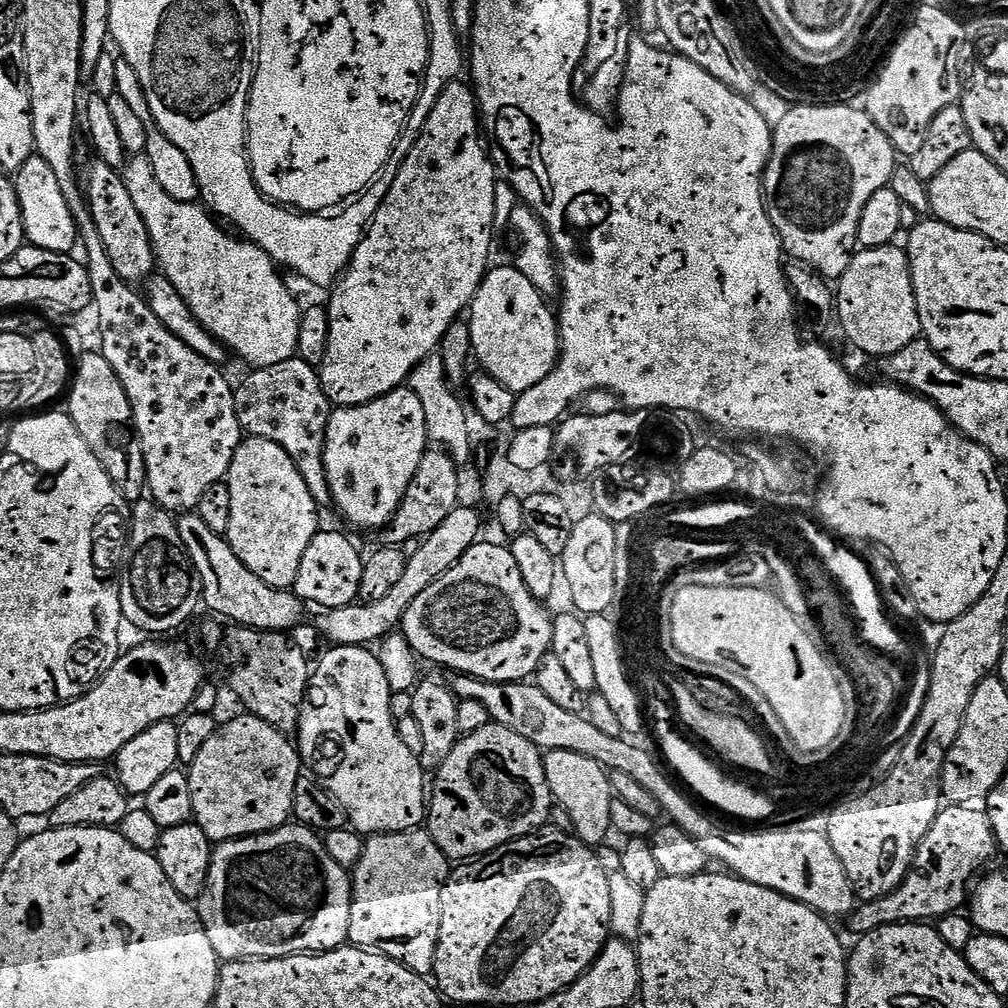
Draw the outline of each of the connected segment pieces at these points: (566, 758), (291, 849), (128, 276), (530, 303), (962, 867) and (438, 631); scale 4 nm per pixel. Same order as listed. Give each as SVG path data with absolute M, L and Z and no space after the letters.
M570 750L544 752L546 782L552 791L552 799L568 815L571 831L577 840L589 846L600 846L612 832L610 806L614 799L609 769L603 764L586 758L586 754L574 754Z
M295 822L283 828L276 828L273 832L263 832L261 836L246 836L239 840L225 840L213 851L210 862L210 874L204 887L204 893L198 901L200 921L206 930L206 938L210 938L210 946L214 946L221 961L234 960L277 960L283 956L302 956L305 954L319 954L332 952L335 948L343 948L349 943L350 906L352 905L352 878L349 869L338 866L334 858L326 850L323 839L311 828L303 827Z
M97 159L91 168L92 173L88 180L86 176L86 195L94 226L98 226L98 234L106 246L106 254L114 270L118 270L118 274L127 284L143 285L158 268L156 251L152 248L146 222L142 214L138 214L138 206L134 206L134 198L130 198L130 190L126 190L124 177L117 169L106 166L106 162L100 159Z
M495 268L485 272L484 281L480 283L476 297L470 305L472 317L467 317L466 323L470 330L475 359L478 364L480 360L481 366L484 367L481 369L498 382L502 382L502 386L519 394L538 386L542 378L546 378L556 369L560 358L558 316L553 309L552 312L548 309L548 304L544 301L547 300L545 293L536 289L534 282L530 282L530 278L526 278L526 274L522 274L519 268Z
M966 804L941 807L926 838L916 848L916 857L912 859L907 878L881 900L861 903L847 917L846 924L856 931L857 937L862 937L867 932L876 932L891 924L939 922L969 903L974 881L982 870L989 867L987 864L996 854L998 845L992 829L992 817L983 807Z
M477 542L472 545L470 550L466 550L466 554L462 554L462 558L453 568L446 570L434 582L430 582L430 586L426 586L426 590L422 590L422 594L418 594L418 598L414 598L414 602L410 602L402 621L402 635L410 642L410 646L421 661L429 660L432 664L441 664L444 668L453 668L451 670L453 673L473 676L479 680L515 684L527 681L535 673L536 668L542 662L542 658L551 653L554 616L553 613L548 613L544 607L545 605L541 601L535 600L530 594L526 582L522 582L522 570L518 570L518 562L514 562L511 547L504 545L503 548L500 544Z

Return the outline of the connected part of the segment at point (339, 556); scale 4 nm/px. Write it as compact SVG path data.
M317 531L310 546L306 546L306 554L302 554L302 566L298 566L294 591L309 605L317 604L317 609L344 608L347 604L357 603L365 557L362 552L360 556L350 537L343 536L340 532L324 531Z

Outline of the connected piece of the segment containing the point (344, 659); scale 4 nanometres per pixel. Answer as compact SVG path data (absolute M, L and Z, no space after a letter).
M332 646L327 649L329 652L320 660L320 665L315 665L308 682L308 695L304 697L304 705L300 711L300 723L298 725L298 751L300 759L306 765L307 771L311 773L317 784L321 784L330 795L344 807L348 815L348 824L355 831L369 836L383 836L386 832L410 832L419 829L426 820L426 784L424 779L426 773L420 764L420 757L416 756L406 747L406 742L398 734L397 720L392 716L390 702L392 701L392 687L386 682L386 670L382 670L382 662L375 651L364 646Z

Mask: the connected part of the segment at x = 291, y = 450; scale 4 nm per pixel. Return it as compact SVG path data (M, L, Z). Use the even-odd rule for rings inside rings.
M293 358L286 362L278 362L274 366L257 368L249 371L249 376L235 389L236 413L241 429L248 436L266 438L286 450L298 466L298 474L302 474L302 482L310 490L317 506L332 504L332 491L328 489L328 479L324 469L324 443L326 442L326 426L330 422L334 406L328 401L328 396L320 384L320 373L313 365L307 364L305 360Z

